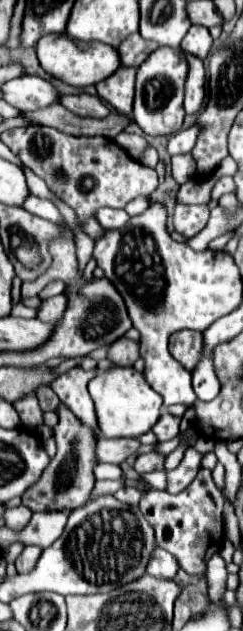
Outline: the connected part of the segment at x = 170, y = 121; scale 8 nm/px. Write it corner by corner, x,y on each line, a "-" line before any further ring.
157,47
145,65
137,69
137,85
135,85
135,103
133,103
133,119
147,135
171,135
177,133
183,125
183,93
185,93
185,77
189,73
189,65
185,65
185,55
177,49

